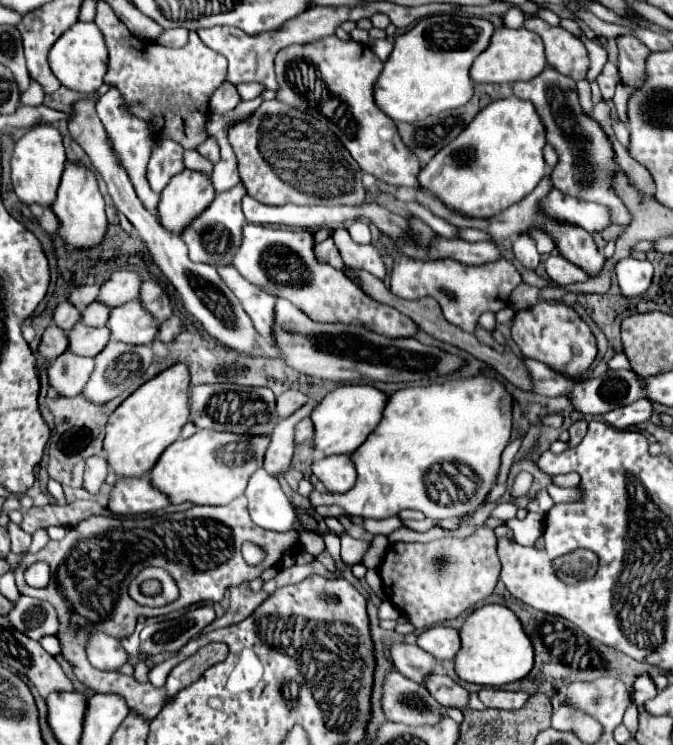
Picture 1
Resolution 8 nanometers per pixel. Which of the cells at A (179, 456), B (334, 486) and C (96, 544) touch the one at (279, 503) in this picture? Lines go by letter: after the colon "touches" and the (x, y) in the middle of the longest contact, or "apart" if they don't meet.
A: touches (249, 479)
B: apart
C: touches (258, 524)

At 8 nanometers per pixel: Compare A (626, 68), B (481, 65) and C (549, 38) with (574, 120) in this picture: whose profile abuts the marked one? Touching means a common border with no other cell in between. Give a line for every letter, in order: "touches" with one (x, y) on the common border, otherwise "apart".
A: apart
B: touches (530, 78)
C: touches (561, 73)

